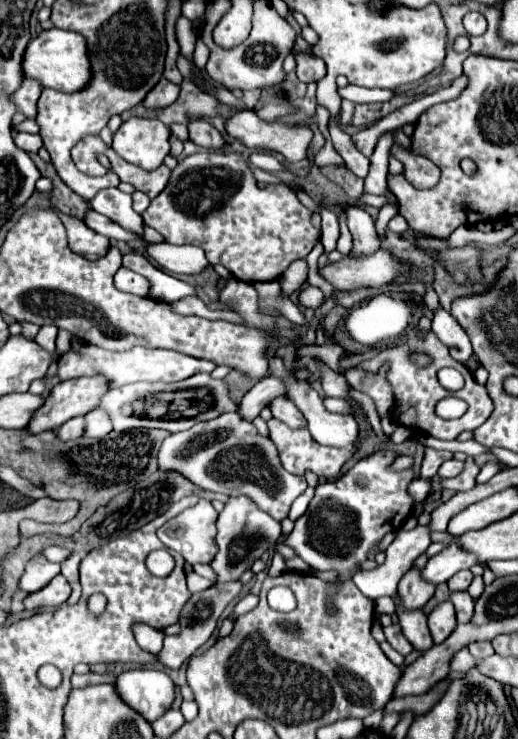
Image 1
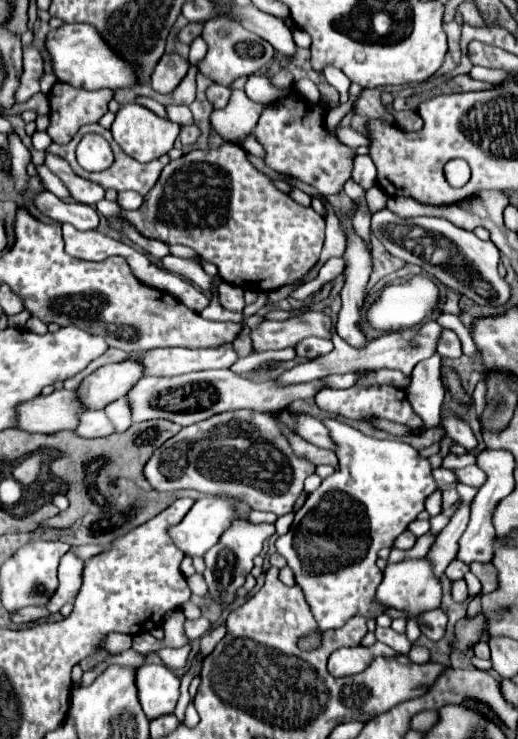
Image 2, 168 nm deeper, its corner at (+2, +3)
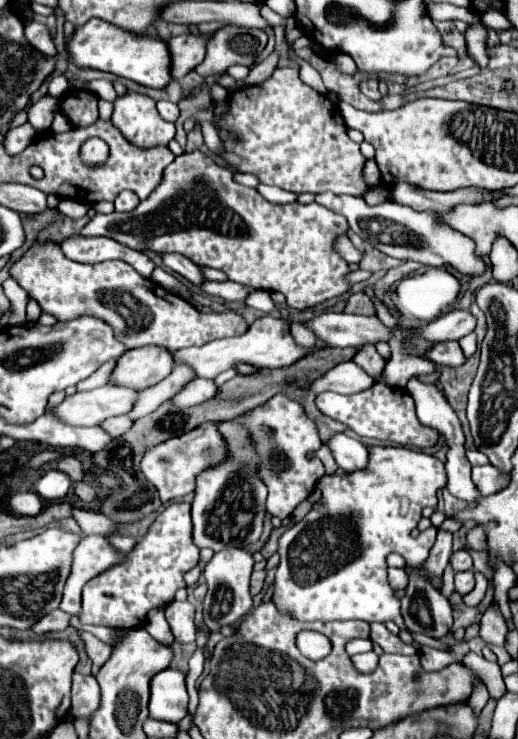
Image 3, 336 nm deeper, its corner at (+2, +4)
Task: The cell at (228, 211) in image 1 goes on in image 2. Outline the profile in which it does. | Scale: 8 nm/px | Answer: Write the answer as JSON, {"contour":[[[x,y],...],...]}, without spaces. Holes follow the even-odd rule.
{"contour":[[[224,142],[220,148],[216,150],[192,150],[188,154],[184,154],[182,158],[178,160],[172,160],[160,174],[156,186],[144,196],[144,204],[142,208],[138,210],[132,210],[132,212],[122,212],[122,216],[108,216],[108,226],[112,230],[118,230],[122,232],[122,222],[128,222],[132,228],[136,228],[142,236],[146,238],[156,238],[156,240],[162,240],[164,244],[184,244],[184,246],[190,246],[192,250],[196,250],[204,260],[212,262],[218,266],[218,276],[224,280],[224,282],[252,282],[252,284],[238,284],[240,288],[244,290],[250,290],[246,286],[252,286],[254,292],[260,292],[262,286],[266,292],[270,290],[278,290],[282,286],[288,286],[288,284],[296,284],[296,282],[304,282],[304,278],[308,276],[308,272],[318,264],[320,260],[320,250],[322,250],[322,244],[324,244],[324,216],[320,216],[318,212],[314,212],[310,206],[300,206],[298,202],[290,200],[288,194],[280,192],[272,180],[268,176],[264,176],[262,172],[258,172],[246,158],[246,152],[238,146],[238,144],[232,144],[232,142]]]}

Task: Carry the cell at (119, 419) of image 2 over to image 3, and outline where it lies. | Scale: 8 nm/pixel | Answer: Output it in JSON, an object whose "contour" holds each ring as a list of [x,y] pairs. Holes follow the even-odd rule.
{"contour":[[[176,365],[166,379],[162,379],[154,387],[148,387],[148,389],[138,393],[128,417],[132,421],[136,421],[138,417],[150,415],[154,409],[158,409],[158,405],[168,401],[170,395],[174,395],[174,391],[178,391],[178,387],[182,387],[182,383],[188,383],[190,379],[194,379],[194,373],[188,367],[178,367]]]}

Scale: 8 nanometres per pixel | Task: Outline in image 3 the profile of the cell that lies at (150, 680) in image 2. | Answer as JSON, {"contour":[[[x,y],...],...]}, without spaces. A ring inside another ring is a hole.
{"contour":[[[164,669],[150,681],[150,717],[160,721],[178,723],[188,711],[188,693],[184,685],[184,673],[176,669]]]}

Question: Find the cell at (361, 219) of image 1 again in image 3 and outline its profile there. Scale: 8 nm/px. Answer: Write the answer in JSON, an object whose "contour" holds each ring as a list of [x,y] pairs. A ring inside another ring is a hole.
{"contour":[[[370,343],[368,345],[362,345],[362,347],[356,347],[356,353],[354,353],[352,361],[356,365],[360,365],[370,377],[378,377],[382,373],[384,363],[386,363],[386,359]]]}

